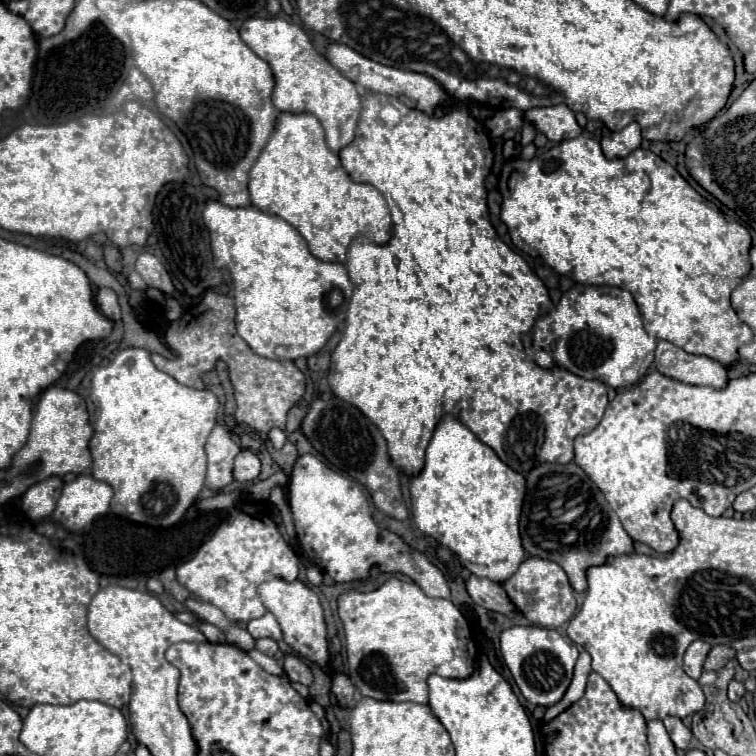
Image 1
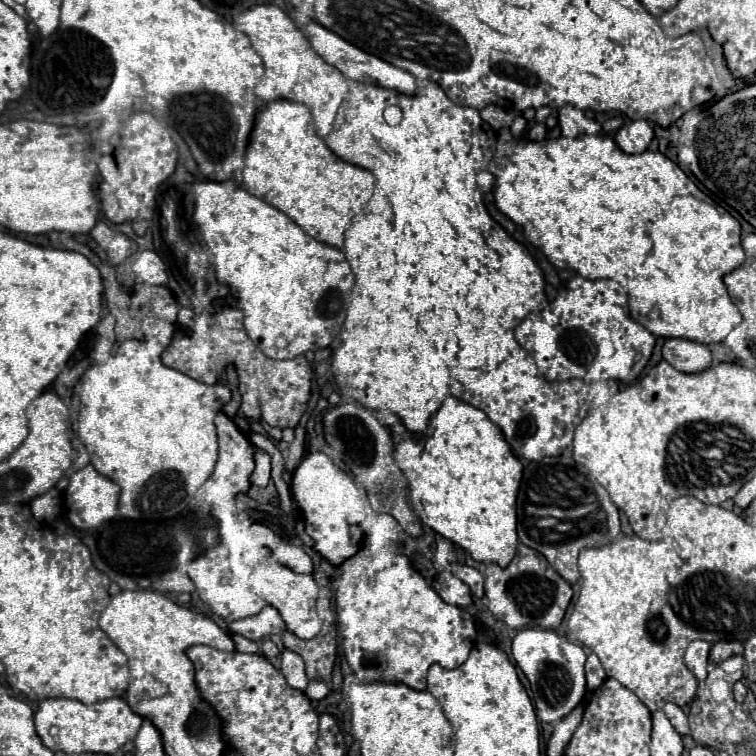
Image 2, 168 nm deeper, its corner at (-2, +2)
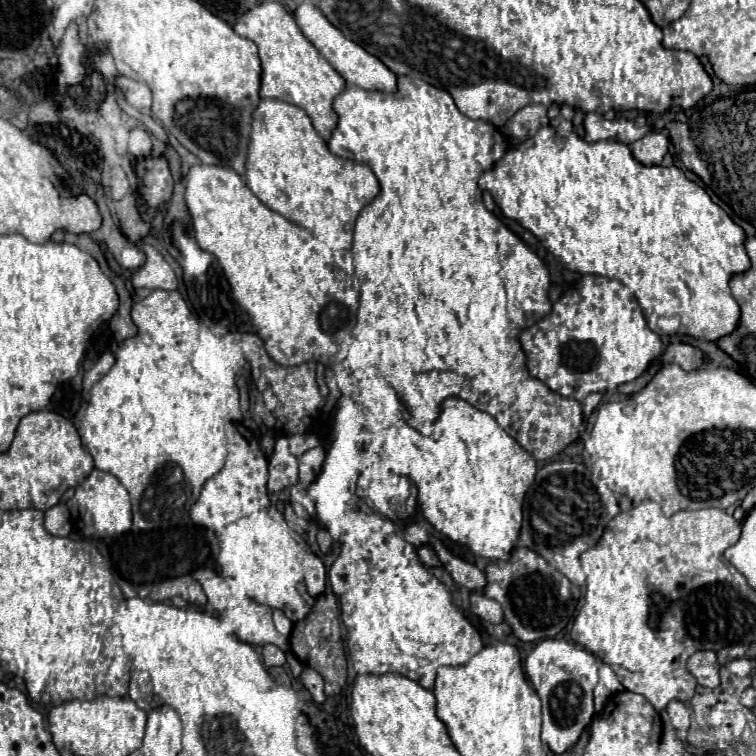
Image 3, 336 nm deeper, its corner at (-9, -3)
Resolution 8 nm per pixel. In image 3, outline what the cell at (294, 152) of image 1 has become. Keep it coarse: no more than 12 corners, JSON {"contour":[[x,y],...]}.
{"contour":[[260,99],[246,185],[328,241],[380,193],[304,109]]}

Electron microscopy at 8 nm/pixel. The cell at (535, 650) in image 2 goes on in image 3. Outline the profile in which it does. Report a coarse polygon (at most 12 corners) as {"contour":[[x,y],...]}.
{"contour":[[540,641],[524,669],[542,701],[542,741],[560,755],[592,721],[598,661]]}

